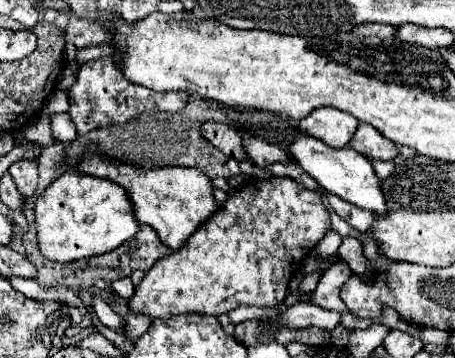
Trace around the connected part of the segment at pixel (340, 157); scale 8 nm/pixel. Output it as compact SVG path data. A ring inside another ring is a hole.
M298 134L294 146L290 148L290 154L326 192L338 194L342 200L346 200L346 202L350 202L358 208L370 210L372 214L376 214L380 218L386 218L388 208L386 208L386 200L384 200L384 194L382 194L380 180L378 180L378 176L372 168L372 162L364 154L358 154L352 148L336 150L336 148L326 146L318 138L304 136L304 134Z

